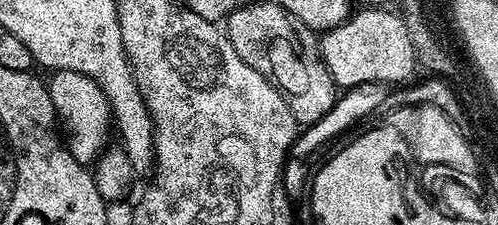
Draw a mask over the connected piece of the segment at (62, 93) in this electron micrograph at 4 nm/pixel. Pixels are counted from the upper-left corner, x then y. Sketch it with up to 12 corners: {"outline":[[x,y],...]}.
{"outline":[[49,77],[66,146],[93,164],[111,142],[112,112],[92,77]]}

